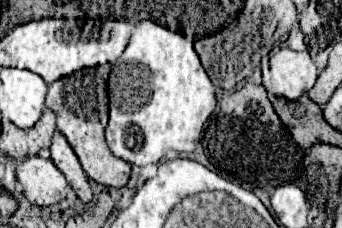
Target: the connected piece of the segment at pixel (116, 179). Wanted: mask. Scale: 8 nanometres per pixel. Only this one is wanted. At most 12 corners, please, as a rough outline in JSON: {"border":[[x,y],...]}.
{"border":[[85,68],[49,84],[85,174],[121,188],[131,164],[105,142],[107,78]]}

